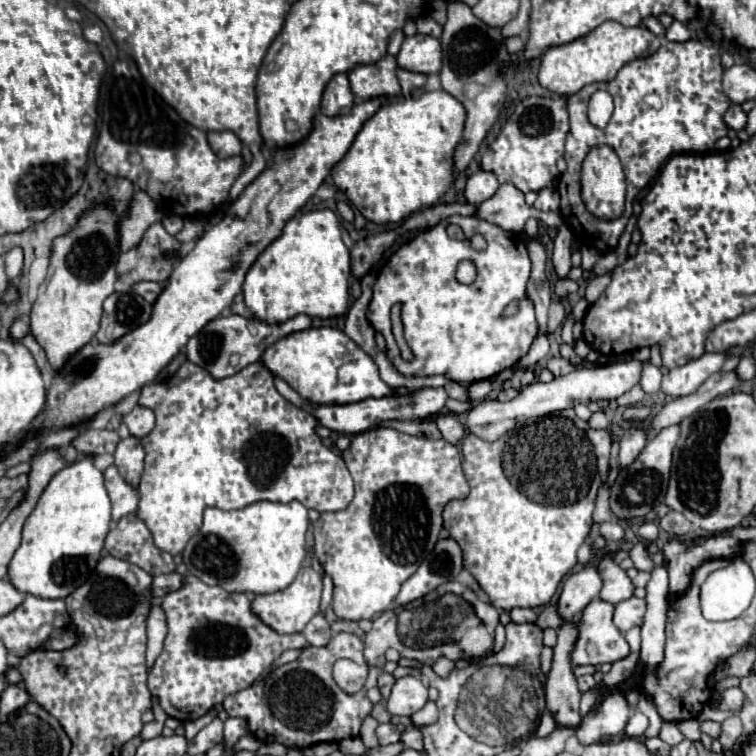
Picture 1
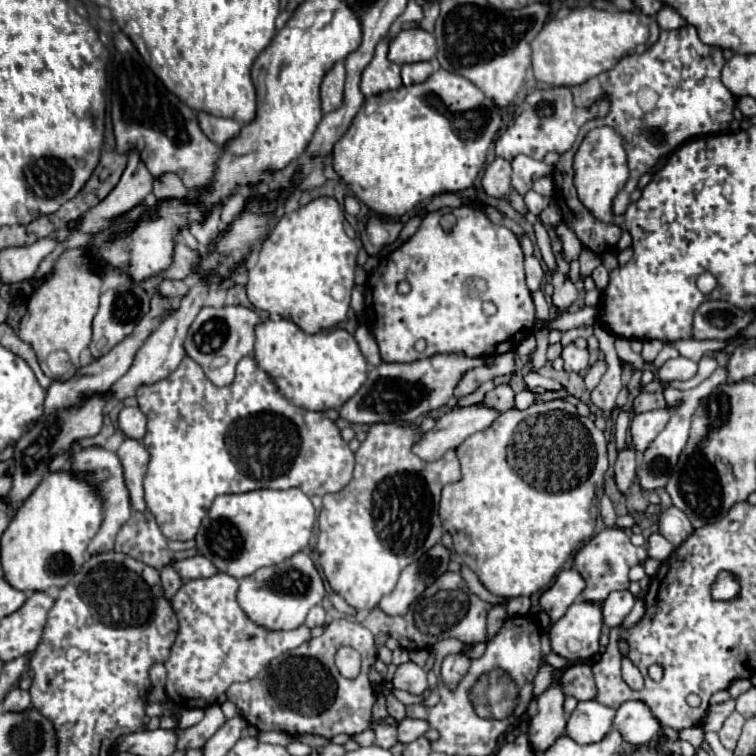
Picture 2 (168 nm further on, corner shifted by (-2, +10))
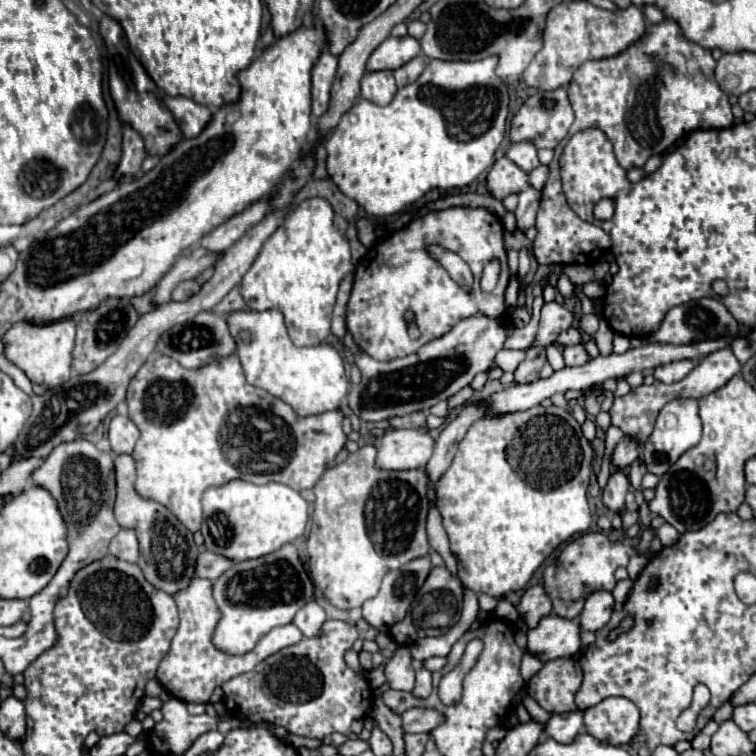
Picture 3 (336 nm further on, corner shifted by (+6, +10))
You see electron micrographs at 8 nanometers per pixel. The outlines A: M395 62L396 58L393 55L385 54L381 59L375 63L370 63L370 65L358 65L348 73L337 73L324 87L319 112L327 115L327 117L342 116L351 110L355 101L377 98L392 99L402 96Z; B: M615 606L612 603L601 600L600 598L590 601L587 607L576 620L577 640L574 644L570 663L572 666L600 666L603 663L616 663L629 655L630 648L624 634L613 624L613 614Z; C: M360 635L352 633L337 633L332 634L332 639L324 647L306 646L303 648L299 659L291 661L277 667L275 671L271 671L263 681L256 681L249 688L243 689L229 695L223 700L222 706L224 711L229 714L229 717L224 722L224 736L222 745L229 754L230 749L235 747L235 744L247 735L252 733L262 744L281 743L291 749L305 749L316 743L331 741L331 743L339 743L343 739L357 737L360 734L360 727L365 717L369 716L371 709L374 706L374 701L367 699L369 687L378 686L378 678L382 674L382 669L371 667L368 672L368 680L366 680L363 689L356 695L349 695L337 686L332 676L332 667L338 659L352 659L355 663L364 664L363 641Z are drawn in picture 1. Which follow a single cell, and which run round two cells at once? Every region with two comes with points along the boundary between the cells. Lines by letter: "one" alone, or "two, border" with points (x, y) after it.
A: two, border (348, 73), (349, 88), (355, 100)
B: one
C: two, border (229, 717), (242, 717), (246, 722), (249, 732)

